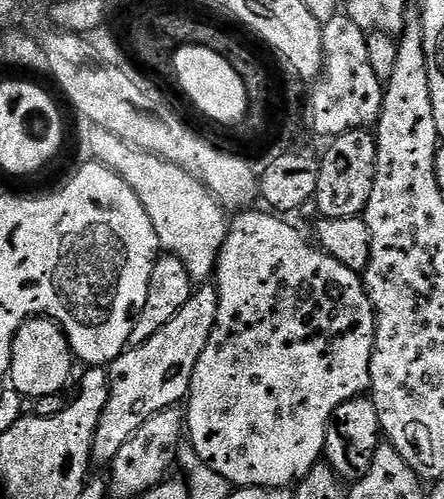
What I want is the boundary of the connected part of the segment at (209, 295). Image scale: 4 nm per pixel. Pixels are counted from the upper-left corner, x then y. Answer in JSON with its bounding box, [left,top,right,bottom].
[92,284,217,464]

